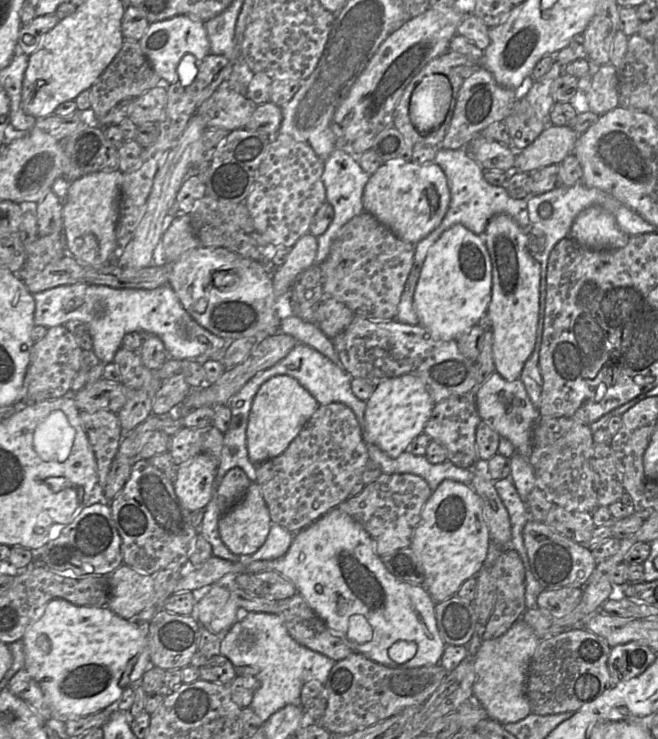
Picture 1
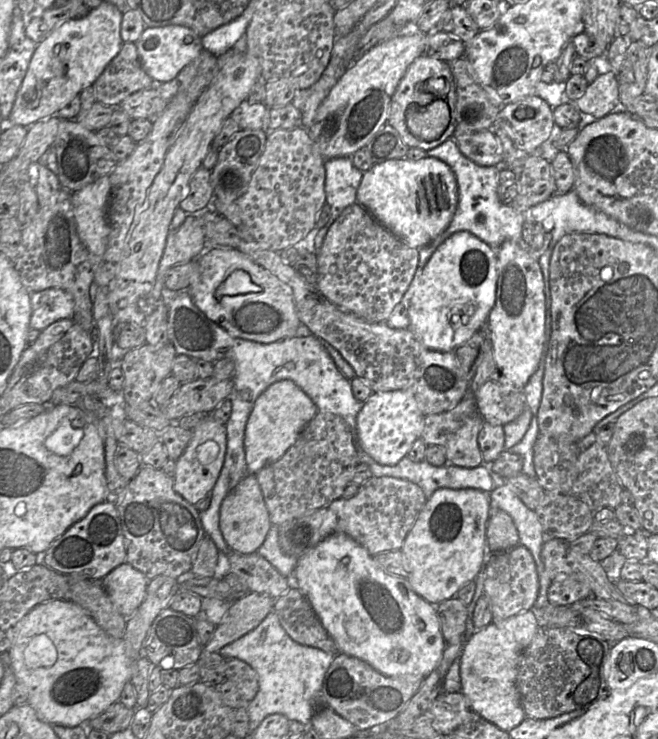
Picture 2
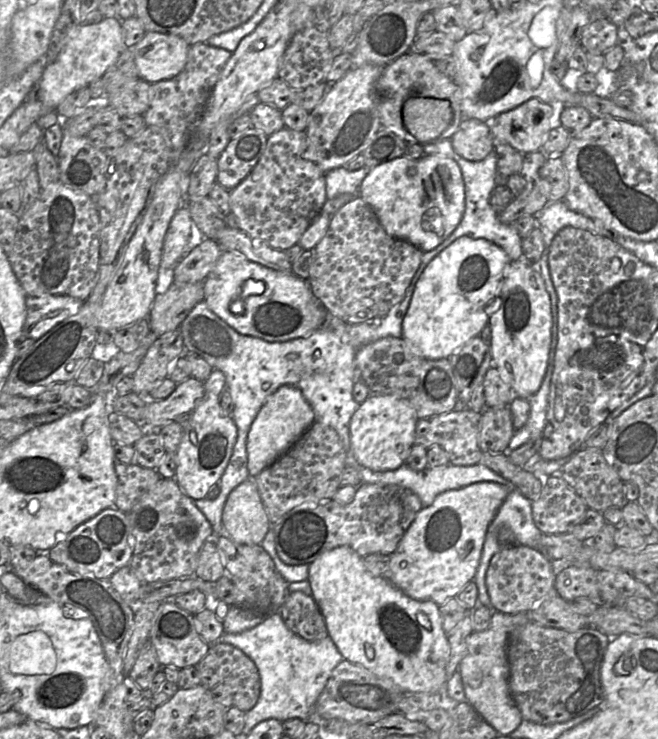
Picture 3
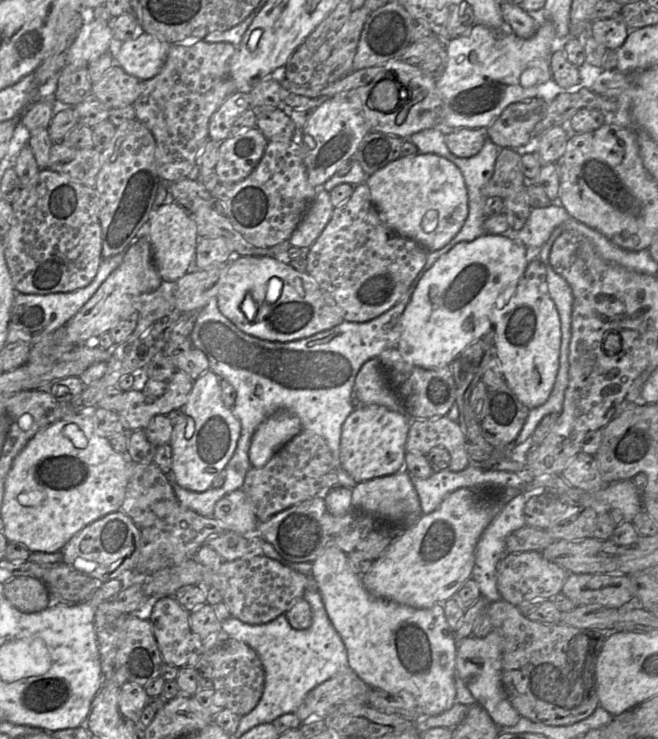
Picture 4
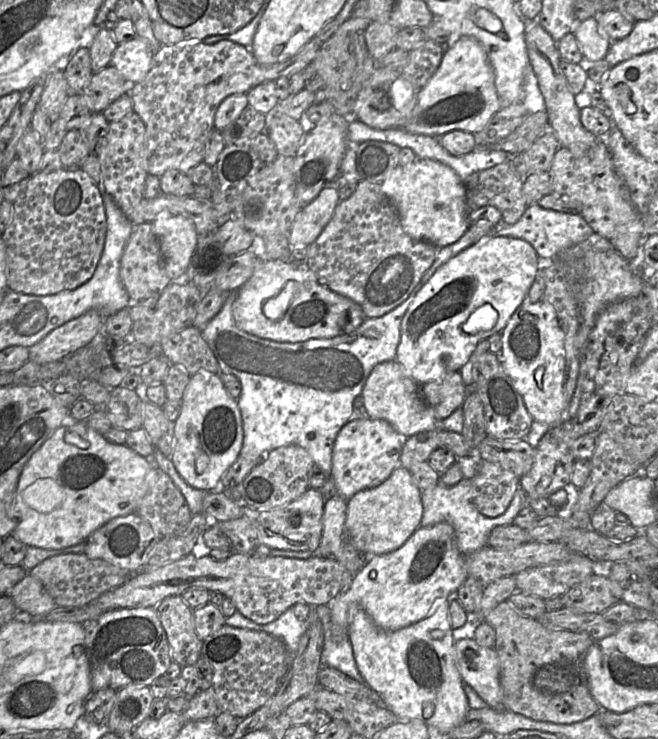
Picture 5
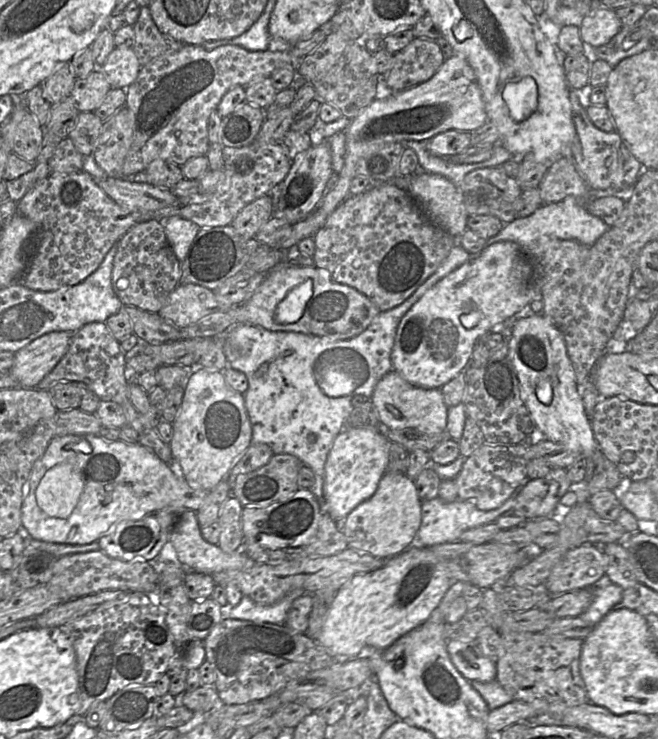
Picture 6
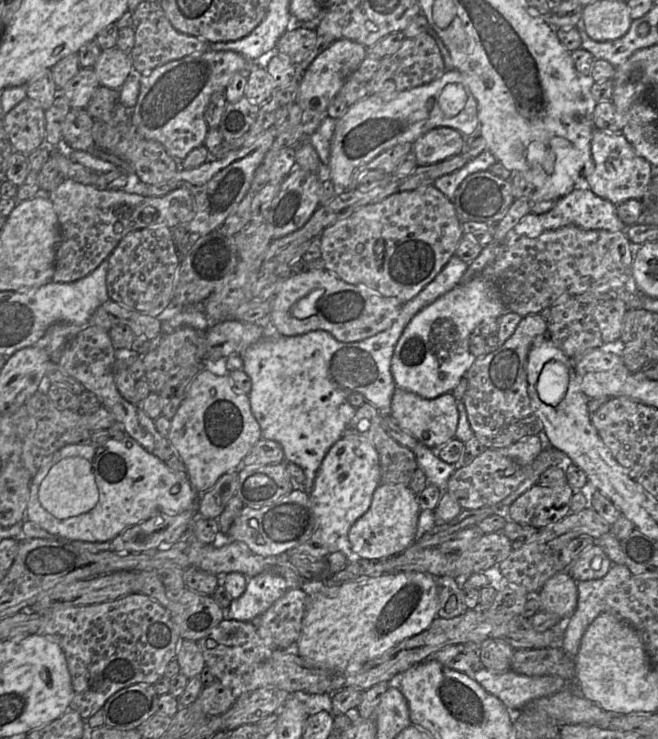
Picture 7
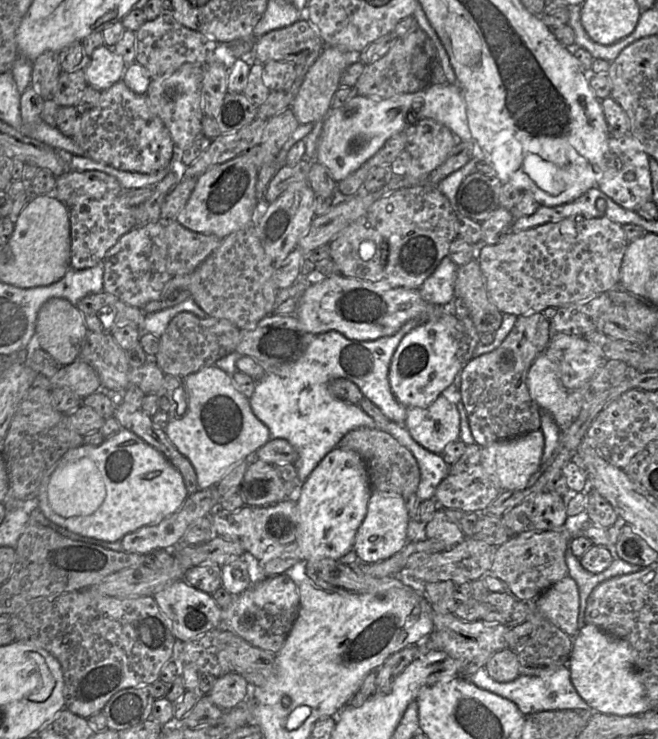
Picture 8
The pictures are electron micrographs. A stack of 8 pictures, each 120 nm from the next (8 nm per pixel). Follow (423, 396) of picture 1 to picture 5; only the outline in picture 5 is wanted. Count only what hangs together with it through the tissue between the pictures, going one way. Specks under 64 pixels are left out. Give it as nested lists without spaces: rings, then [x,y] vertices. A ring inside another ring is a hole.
[[[364,417],[350,420],[336,437],[332,453],[332,477],[340,496],[350,499],[359,491],[383,483],[400,466],[404,437],[386,421]]]

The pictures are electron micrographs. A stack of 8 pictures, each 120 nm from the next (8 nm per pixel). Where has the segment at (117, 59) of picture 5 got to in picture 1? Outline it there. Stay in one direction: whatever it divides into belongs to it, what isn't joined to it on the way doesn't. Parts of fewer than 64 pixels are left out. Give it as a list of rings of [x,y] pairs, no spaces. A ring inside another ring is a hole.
[[[177,15],[150,23],[146,32],[139,40],[139,44],[152,68],[161,78],[161,83],[165,85],[178,82],[178,65],[185,55],[191,55],[197,61],[202,61],[210,54],[210,42],[205,23],[188,15]]]

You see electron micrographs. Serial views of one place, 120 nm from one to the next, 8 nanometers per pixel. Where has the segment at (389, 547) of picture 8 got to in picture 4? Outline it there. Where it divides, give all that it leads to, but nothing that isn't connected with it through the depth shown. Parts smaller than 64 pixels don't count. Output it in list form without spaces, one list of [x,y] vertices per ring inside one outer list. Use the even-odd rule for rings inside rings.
[[[406,470],[358,483],[352,489],[352,508],[392,525],[412,525],[423,513],[418,493]]]

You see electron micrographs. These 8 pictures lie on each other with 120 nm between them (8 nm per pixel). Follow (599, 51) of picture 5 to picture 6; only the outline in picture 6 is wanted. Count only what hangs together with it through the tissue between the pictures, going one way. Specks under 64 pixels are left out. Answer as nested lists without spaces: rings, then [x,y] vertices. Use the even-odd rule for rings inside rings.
[[[603,6],[584,16],[579,27],[582,41],[592,47],[607,44],[621,28],[622,24],[615,10]]]

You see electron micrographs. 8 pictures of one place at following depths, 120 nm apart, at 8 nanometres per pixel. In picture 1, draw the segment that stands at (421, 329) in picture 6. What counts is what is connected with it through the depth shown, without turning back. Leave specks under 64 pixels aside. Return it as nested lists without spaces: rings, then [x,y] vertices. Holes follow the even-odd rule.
[[[455,224],[429,248],[414,291],[419,324],[434,339],[457,340],[487,313],[492,294],[492,266],[482,236]]]

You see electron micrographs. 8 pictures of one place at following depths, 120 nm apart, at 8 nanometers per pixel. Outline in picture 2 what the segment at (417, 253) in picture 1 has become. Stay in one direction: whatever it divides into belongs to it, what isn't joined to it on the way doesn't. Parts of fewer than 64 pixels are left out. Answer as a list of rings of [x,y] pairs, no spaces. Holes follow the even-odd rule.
[[[450,138],[436,148],[428,150],[427,156],[438,158],[451,168],[457,182],[458,202],[448,227],[431,243],[419,248],[419,261],[413,280],[401,301],[394,307],[391,315],[385,322],[393,329],[409,328],[408,309],[415,286],[427,261],[442,242],[458,231],[468,231],[494,249],[497,249],[506,241],[520,243],[522,227],[526,221],[526,214],[528,214],[516,210],[512,205],[504,205],[500,202],[497,194],[500,167],[477,165],[461,153],[454,139]]]

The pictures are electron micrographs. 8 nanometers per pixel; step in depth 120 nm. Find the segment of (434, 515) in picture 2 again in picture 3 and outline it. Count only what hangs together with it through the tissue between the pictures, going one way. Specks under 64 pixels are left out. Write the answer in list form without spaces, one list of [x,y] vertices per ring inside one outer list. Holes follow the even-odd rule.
[[[478,482],[439,494],[430,506],[423,507],[416,515],[396,550],[390,555],[389,571],[383,577],[387,577],[394,586],[415,600],[430,600],[441,606],[447,600],[457,597],[473,581],[488,527],[511,490],[510,486],[494,482]]]

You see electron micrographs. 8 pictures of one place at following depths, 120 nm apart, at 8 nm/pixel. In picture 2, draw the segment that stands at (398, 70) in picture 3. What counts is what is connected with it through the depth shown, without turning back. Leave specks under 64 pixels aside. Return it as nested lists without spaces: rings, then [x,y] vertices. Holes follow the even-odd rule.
[[[420,55],[409,65],[405,75],[401,79],[396,91],[392,96],[389,113],[388,113],[387,124],[392,126],[399,133],[402,141],[408,147],[420,148],[424,151],[428,151],[430,149],[436,148],[437,146],[444,143],[446,140],[453,137],[456,129],[456,125],[457,125],[456,101],[457,101],[457,85],[448,62],[443,60],[438,60],[436,58],[432,58],[426,55]],[[434,77],[442,77],[448,83],[448,93],[445,97],[445,101],[448,103],[449,109],[450,109],[450,123],[446,128],[446,130],[438,139],[433,141],[423,141],[415,137],[408,130],[407,123],[406,123],[406,110],[411,104],[426,106],[430,104],[433,100],[437,99],[432,93],[426,91],[424,86],[425,82],[428,79],[434,78]]]

